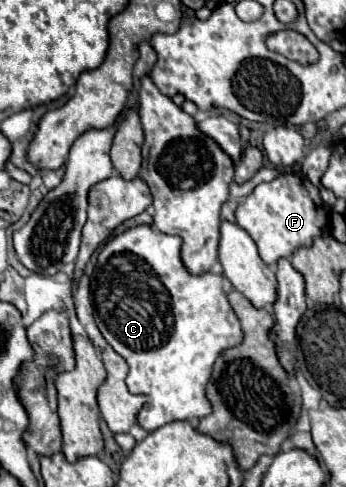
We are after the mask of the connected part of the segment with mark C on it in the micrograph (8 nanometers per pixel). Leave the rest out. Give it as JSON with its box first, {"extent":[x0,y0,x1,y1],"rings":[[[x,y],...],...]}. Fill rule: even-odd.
{"extent":[91,226,243,432],"rings":[[[135,226],[111,238],[101,254],[91,278],[91,294],[97,316],[97,326],[109,346],[129,364],[127,388],[131,394],[143,394],[149,400],[143,404],[137,420],[153,432],[173,420],[203,418],[211,412],[205,398],[205,386],[211,378],[213,364],[227,348],[239,346],[243,340],[241,324],[223,292],[221,274],[191,274],[181,262],[181,238],[155,232],[151,226]]]}

